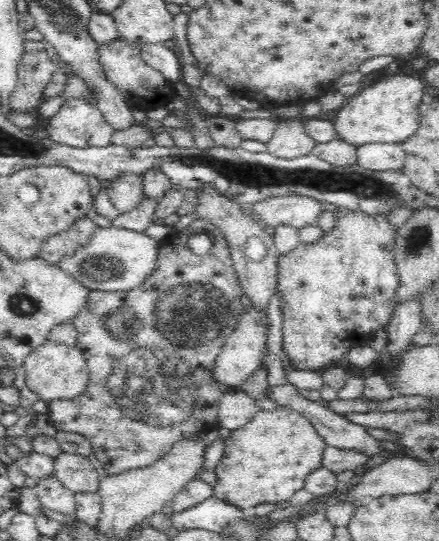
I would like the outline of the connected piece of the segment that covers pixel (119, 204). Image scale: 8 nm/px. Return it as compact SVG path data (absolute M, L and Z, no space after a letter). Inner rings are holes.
M121 175L112 180L107 190L111 203L120 213L134 210L144 199L143 184L144 178L136 175Z

